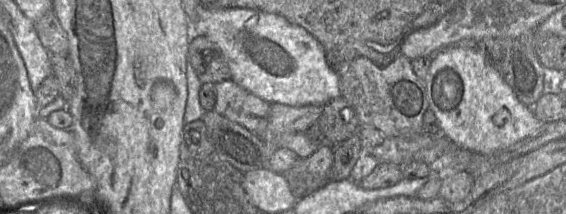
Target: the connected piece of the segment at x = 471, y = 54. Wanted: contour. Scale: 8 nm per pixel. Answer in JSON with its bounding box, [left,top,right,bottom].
[424,48,546,155]

